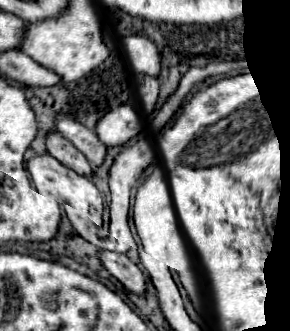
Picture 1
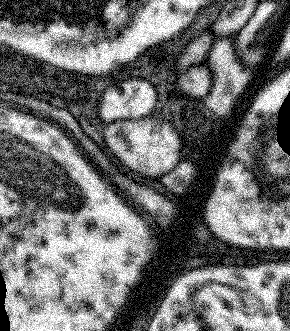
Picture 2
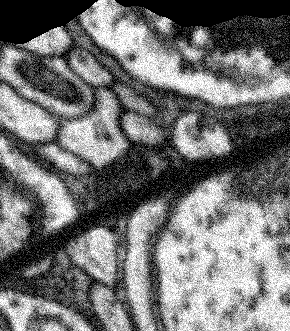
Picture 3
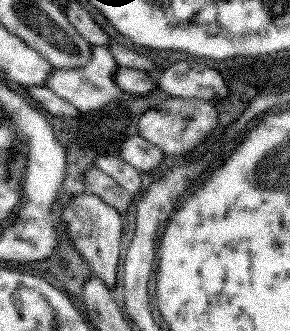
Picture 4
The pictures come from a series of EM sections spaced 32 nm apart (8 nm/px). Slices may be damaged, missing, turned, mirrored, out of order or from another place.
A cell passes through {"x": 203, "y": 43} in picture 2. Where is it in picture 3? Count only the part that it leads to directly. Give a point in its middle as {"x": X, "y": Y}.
{"x": 127, "y": 97}

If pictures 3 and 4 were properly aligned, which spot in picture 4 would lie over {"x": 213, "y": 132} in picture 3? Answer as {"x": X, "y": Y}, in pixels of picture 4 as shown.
{"x": 203, "y": 75}

